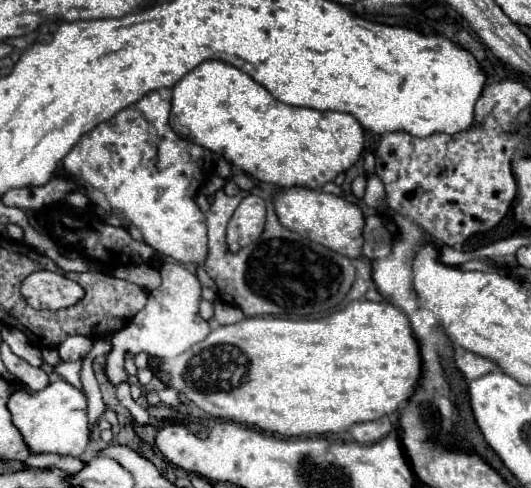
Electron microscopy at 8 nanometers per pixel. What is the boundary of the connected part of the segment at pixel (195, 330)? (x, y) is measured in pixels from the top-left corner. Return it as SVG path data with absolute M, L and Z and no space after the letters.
M162 263L160 275L162 275L162 285L148 293L146 307L138 311L128 321L126 327L112 333L112 351L106 355L106 377L114 385L128 379L124 371L126 353L130 353L132 357L142 351L160 359L178 357L180 353L188 351L188 347L200 343L210 333L210 327L204 327L206 325L204 319L198 315L200 281L196 279L196 275L192 275L178 263Z

